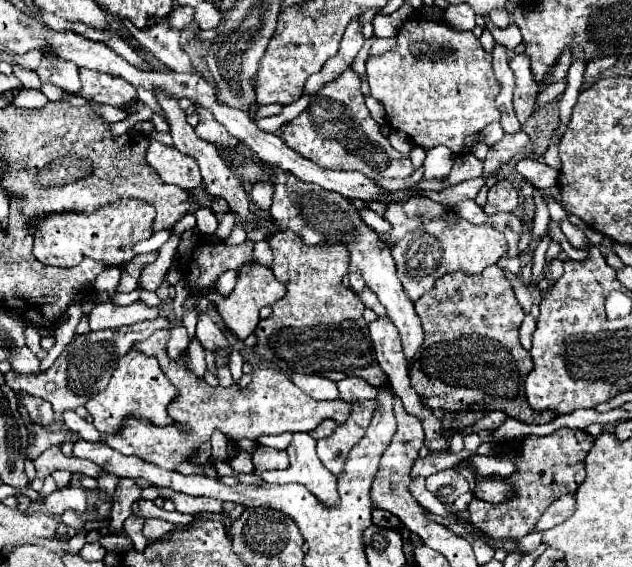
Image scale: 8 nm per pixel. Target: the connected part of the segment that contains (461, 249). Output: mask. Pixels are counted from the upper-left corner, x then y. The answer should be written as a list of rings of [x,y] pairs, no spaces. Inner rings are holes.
[[[456,215],[456,223],[422,217],[422,227],[406,233],[404,239],[392,247],[392,257],[398,267],[398,277],[412,301],[428,293],[434,281],[444,273],[454,273],[454,271],[482,273],[488,265],[494,265],[506,253],[508,253],[508,243],[498,229],[494,229],[490,223],[474,225],[458,215]]]

